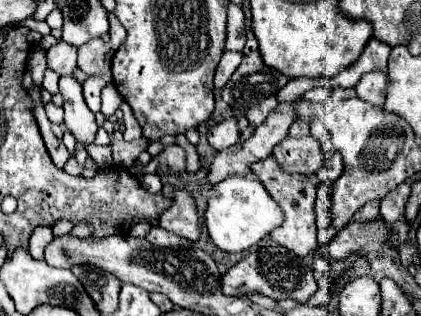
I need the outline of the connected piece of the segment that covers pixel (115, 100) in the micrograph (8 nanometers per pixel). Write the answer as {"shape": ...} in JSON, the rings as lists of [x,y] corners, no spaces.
{"shape":[[[105,87],[103,89],[103,93],[101,93],[101,113],[105,117],[111,117],[121,103],[123,103],[123,97],[117,93],[115,87]]]}

